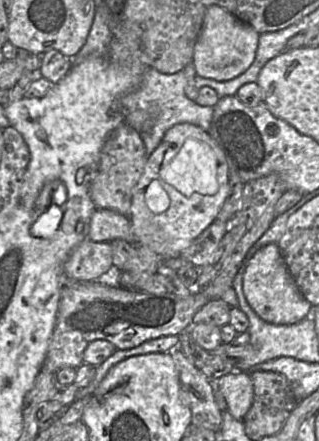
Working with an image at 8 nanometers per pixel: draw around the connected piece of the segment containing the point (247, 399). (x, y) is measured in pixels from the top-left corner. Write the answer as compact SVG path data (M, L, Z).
M232 371L212 383L215 384L214 391L220 390L225 396L228 404L227 410L235 419L242 421L254 398L250 374L243 371Z

